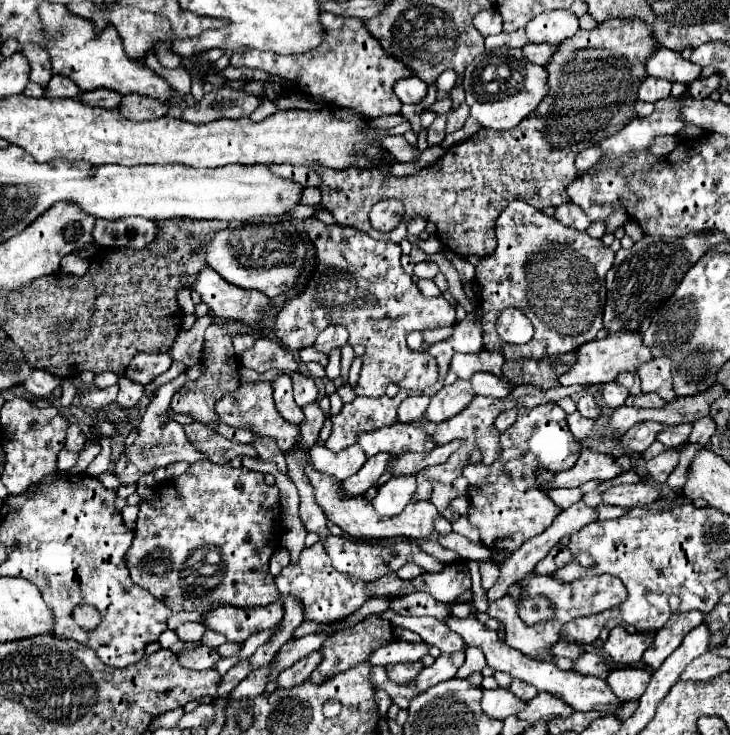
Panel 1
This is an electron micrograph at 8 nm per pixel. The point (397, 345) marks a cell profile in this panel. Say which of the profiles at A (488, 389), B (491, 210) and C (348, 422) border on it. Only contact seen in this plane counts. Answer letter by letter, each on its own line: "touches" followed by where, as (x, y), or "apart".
A: apart
B: touches (353, 227)
C: touches (371, 396)

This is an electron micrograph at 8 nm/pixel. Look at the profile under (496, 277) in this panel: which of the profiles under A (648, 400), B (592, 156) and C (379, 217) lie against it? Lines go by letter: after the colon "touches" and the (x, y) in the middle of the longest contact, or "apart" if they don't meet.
A: apart
B: apart
C: apart

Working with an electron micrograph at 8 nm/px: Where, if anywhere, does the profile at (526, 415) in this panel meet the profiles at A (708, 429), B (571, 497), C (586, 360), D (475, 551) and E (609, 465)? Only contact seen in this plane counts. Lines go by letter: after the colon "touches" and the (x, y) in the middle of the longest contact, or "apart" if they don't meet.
A: apart
B: touches (553, 500)
C: apart
D: touches (486, 546)
E: touches (572, 466)

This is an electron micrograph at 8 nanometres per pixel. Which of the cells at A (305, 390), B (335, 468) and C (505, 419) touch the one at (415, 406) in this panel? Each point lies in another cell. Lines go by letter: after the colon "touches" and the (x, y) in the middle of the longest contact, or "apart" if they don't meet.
A: apart
B: apart
C: apart

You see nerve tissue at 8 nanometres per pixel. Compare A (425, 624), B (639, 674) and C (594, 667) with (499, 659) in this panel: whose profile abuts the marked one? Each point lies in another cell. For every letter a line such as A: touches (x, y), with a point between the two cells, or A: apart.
A: touches (454, 631)
B: touches (613, 691)
C: touches (590, 674)

